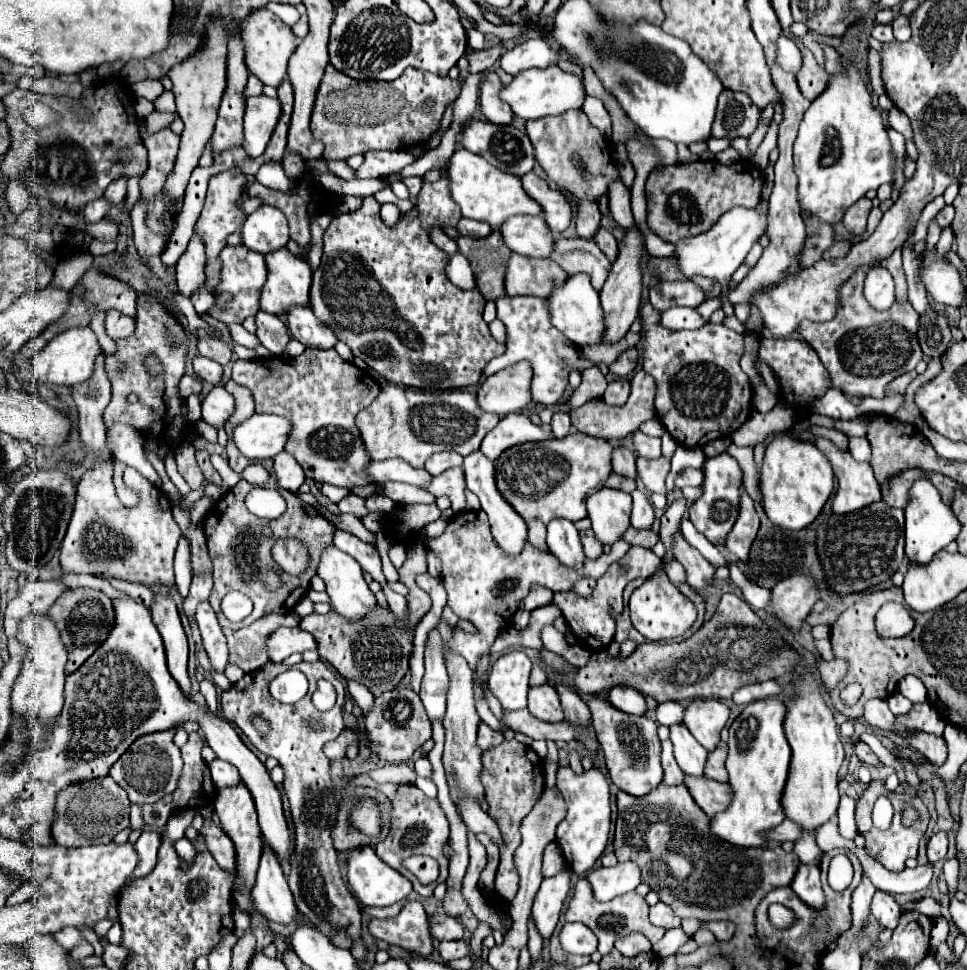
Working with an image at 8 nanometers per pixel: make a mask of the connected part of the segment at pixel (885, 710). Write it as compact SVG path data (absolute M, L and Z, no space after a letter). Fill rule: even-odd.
M870 700L870 702L866 702L862 718L870 726L882 728L886 732L892 732L892 734L896 734L896 736L900 736L904 740L908 740L914 734L912 728L906 728L906 726L902 726L902 724L896 722L896 716L890 712L886 700Z

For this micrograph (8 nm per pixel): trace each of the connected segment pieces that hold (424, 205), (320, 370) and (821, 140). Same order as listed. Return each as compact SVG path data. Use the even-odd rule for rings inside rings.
M444 176L438 182L424 182L416 206L402 214L396 226L386 226L380 220L380 207L374 197L366 197L360 210L332 218L324 232L322 262L312 280L312 310L354 356L360 356L368 368L380 372L392 384L426 390L454 390L478 384L486 364L494 356L504 354L506 346L492 338L482 320L486 304L482 294L476 288L460 290L446 278L450 256L430 240L428 228L456 226L462 218L458 204L454 204L450 196L448 178Z
M306 348L298 358L274 356L268 360L236 360L232 380L250 388L256 400L256 412L280 414L294 422L286 452L298 460L308 478L348 490L374 484L372 476L366 472L370 454L354 424L356 414L368 408L380 392L380 384L368 376L366 370L344 362L336 350Z
M846 62L844 74L832 76L828 88L812 102L806 110L798 138L794 142L794 172L798 176L798 202L800 208L808 214L806 218L806 236L814 236L820 230L820 224L836 224L842 220L846 208L850 208L856 200L860 200L868 190L878 190L880 184L892 182L892 154L890 140L886 134L886 126L878 108L872 106L872 98L866 90L866 84L860 72Z

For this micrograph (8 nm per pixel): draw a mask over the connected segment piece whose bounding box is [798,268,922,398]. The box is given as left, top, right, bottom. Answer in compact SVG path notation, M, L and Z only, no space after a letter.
M860 268L856 274L840 288L840 310L830 322L802 322L798 334L816 350L822 364L830 372L832 388L854 396L884 398L884 388L896 376L906 374L916 368L922 360L922 350L918 346L918 312L910 306L892 306L888 312L874 310L864 294L864 278L870 268Z

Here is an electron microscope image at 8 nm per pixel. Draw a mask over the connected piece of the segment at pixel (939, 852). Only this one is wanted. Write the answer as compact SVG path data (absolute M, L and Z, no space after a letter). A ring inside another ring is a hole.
M936 832L930 836L928 840L928 846L926 846L926 854L928 854L928 860L934 864L938 860L944 860L948 852L948 836L946 832Z

